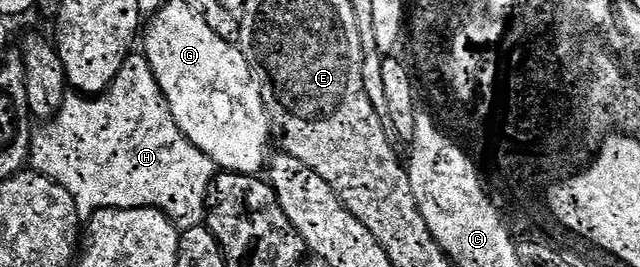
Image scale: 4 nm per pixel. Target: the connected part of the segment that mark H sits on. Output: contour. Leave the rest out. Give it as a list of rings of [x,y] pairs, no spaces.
[[[142,53],[128,54],[127,59],[121,65],[117,77],[113,80],[110,87],[102,95],[94,97],[84,97],[78,93],[71,93],[63,100],[59,106],[59,112],[55,114],[54,119],[44,122],[43,127],[34,132],[31,136],[31,150],[29,152],[29,167],[32,171],[51,179],[57,185],[61,185],[69,193],[69,197],[75,202],[75,207],[79,210],[80,216],[90,217],[97,211],[105,209],[129,209],[130,207],[154,207],[156,211],[162,211],[167,218],[175,224],[180,232],[189,230],[191,227],[198,227],[205,219],[205,200],[207,198],[207,189],[211,180],[217,174],[215,162],[209,157],[205,157],[196,149],[191,142],[177,129],[175,122],[167,112],[167,103],[163,100],[155,74],[147,61],[146,55]]]

